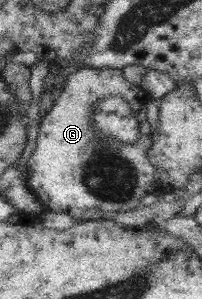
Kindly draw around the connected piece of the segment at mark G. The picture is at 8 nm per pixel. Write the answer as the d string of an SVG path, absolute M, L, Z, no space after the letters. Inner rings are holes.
M82 68L78 72L71 74L67 77L66 84L63 86L63 91L60 92L59 97L54 100L54 105L51 110L42 115L42 118L39 123L38 137L37 137L37 147L31 154L27 164L25 177L25 183L29 189L34 192L38 197L38 200L42 202L44 210L48 212L64 212L72 216L73 218L78 218L82 221L88 220L98 220L102 219L102 216L106 212L128 212L128 210L134 210L140 205L140 198L144 198L149 192L149 186L154 185L155 180L158 176L157 168L152 164L151 157L149 157L148 151L152 149L152 126L150 126L150 121L148 121L148 116L146 116L146 110L148 110L148 103L152 99L152 96L147 93L140 85L131 83L124 75L123 69L109 68L109 69L92 69L92 68ZM110 95L122 95L132 107L136 118L139 119L140 125L140 138L138 143L122 143L120 140L116 140L112 137L104 137L103 134L99 134L95 130L94 125L94 116L96 110L96 103L103 98L106 98Z

